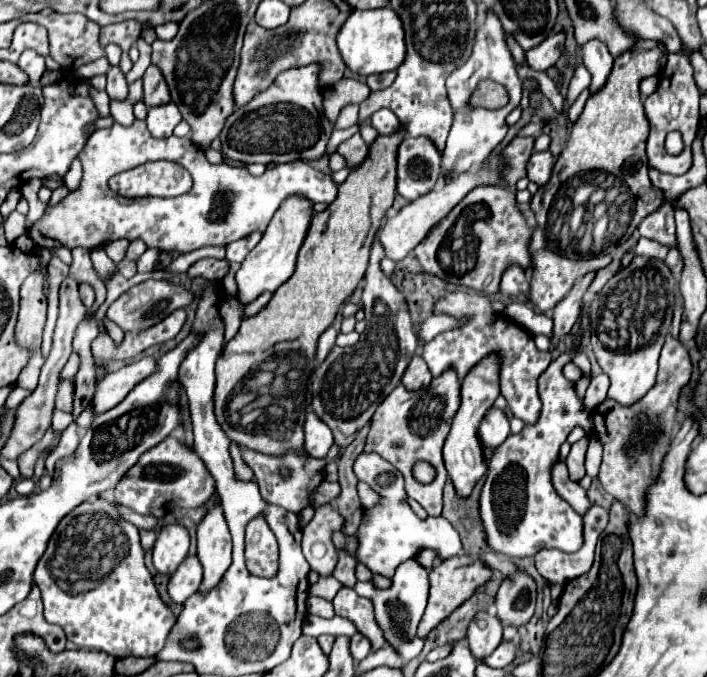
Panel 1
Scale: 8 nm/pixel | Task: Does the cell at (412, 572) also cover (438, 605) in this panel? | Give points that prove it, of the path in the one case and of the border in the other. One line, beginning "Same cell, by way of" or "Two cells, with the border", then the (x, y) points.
Two cells, with the border (424, 641), (416, 635), (416, 631), (428, 604), (428, 593), (430, 590), (428, 574)

